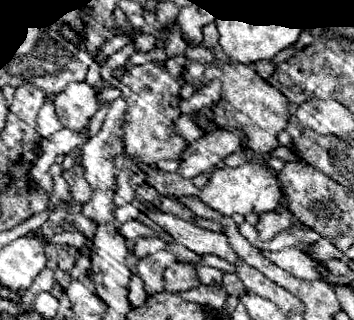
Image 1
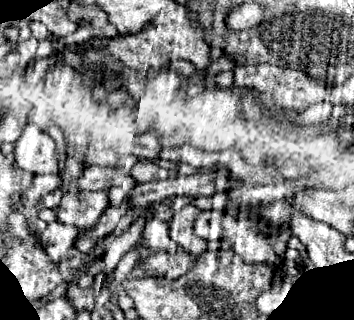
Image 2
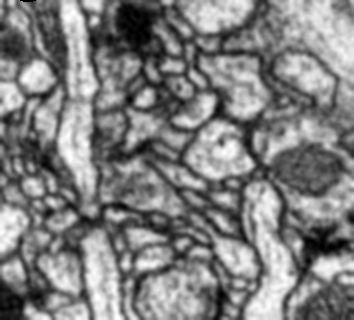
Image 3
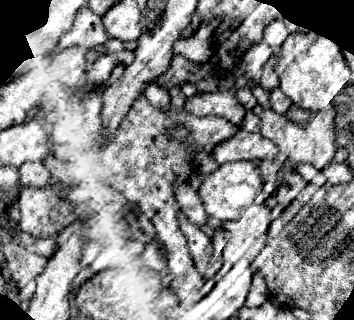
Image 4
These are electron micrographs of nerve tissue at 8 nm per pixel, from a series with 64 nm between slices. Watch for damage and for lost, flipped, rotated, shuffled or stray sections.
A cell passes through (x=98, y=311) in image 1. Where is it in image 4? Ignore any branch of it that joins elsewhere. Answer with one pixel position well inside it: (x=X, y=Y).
(x=45, y=212)

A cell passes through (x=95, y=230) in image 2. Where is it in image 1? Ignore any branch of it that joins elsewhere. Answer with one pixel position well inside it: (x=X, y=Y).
(x=127, y=192)

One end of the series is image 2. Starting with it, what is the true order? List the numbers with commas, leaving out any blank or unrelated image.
2, 1, 3, 4

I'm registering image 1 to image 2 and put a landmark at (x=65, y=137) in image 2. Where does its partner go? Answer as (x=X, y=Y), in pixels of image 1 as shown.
(x=109, y=111)

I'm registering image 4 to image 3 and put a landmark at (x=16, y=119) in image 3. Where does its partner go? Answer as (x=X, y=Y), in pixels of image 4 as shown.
(x=78, y=52)

